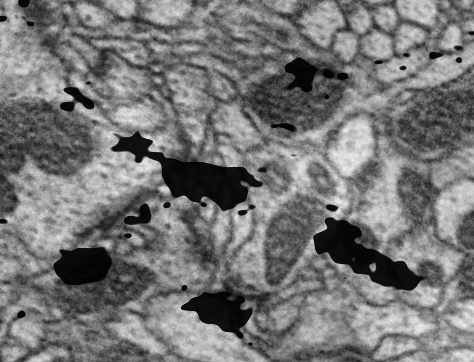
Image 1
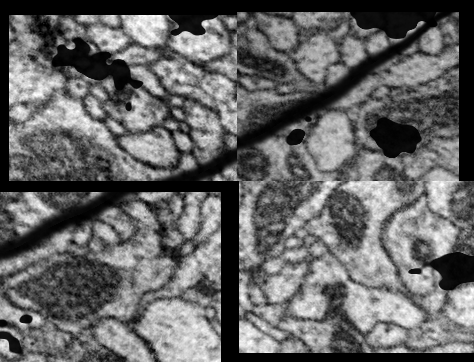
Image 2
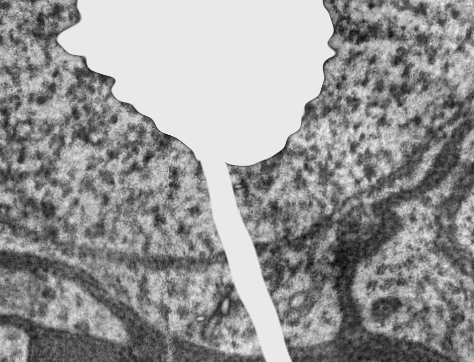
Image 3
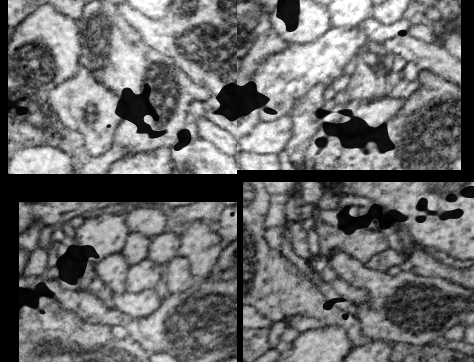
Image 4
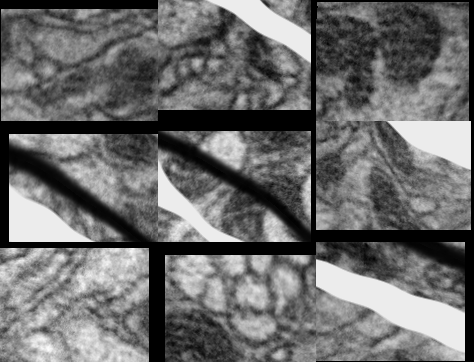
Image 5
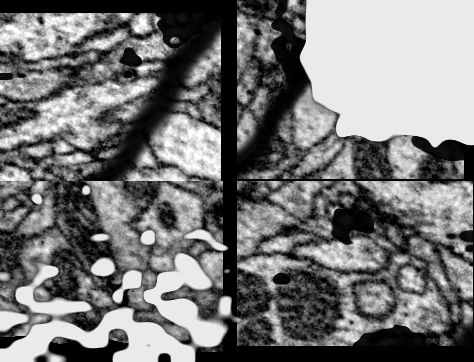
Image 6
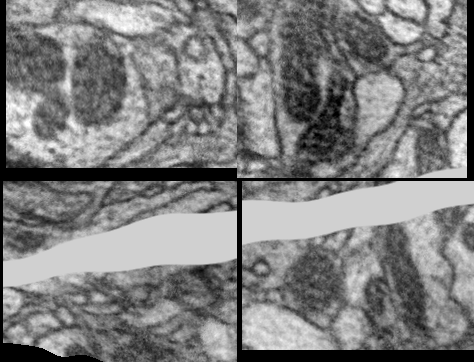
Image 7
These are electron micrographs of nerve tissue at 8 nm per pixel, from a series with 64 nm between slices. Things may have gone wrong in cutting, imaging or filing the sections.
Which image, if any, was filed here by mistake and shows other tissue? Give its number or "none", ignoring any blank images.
3

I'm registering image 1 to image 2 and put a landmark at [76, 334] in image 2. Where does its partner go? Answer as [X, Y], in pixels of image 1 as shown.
[97, 328]

